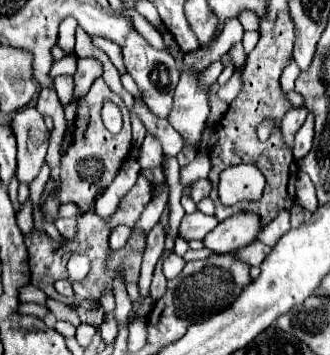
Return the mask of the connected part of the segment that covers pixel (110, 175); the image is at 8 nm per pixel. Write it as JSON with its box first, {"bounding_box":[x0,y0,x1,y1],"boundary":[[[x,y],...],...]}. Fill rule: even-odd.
{"bounding_box":[59,77,131,215],"boundary":[[[100,77],[95,80],[91,91],[79,101],[77,107],[77,121],[73,129],[73,143],[69,151],[61,159],[61,191],[59,191],[59,201],[61,203],[75,203],[79,207],[79,215],[93,211],[95,197],[101,189],[109,187],[115,175],[119,173],[123,161],[129,157],[131,151],[131,123],[129,123],[129,111],[125,109],[123,101],[119,95],[115,95],[109,85]],[[103,101],[113,101],[119,105],[123,113],[123,129],[121,133],[113,135],[103,127],[101,121],[101,105]]]}

